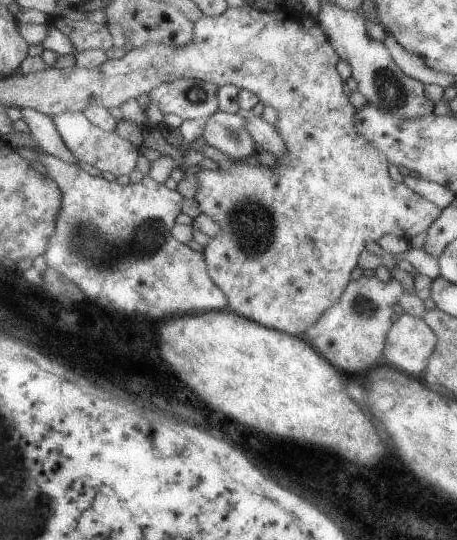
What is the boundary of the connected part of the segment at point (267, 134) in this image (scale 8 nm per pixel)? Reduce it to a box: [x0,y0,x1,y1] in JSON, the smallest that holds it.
[241,110,290,159]

